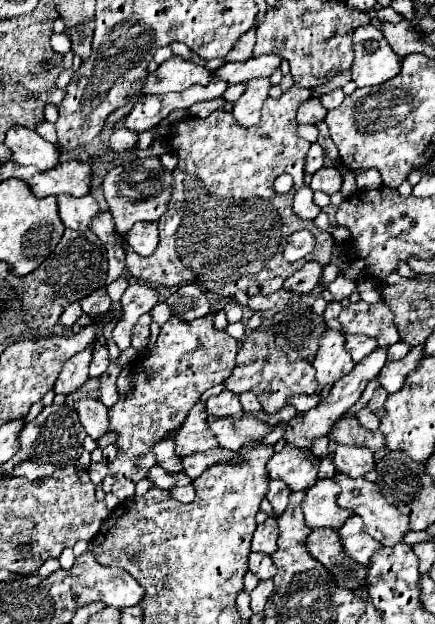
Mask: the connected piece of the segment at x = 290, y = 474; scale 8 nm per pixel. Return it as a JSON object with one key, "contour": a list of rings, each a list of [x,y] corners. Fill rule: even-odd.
{"contour":[[[287,443],[283,451],[269,459],[267,471],[271,479],[285,481],[291,491],[305,491],[317,481],[319,457],[315,457],[313,451],[305,451]]]}

